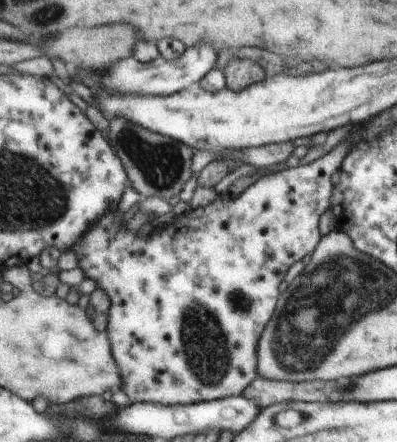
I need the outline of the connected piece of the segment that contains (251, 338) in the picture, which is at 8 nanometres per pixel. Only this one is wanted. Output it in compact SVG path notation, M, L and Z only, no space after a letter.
M347 136L334 145L327 154L311 163L306 165L294 163L285 170L261 176L235 198L229 198L227 194L214 195L205 206L181 213L159 232L151 230L145 236L137 236L137 232L128 231L127 222L122 223L121 217L116 215L117 205L113 206L103 218L97 218L97 222L91 228L87 228L85 234L69 248L69 251L77 256L77 268L83 272L84 278L95 282L95 288L103 290L109 298L104 331L109 339L109 346L112 346L112 357L116 362L117 372L121 375L119 389L129 398L130 404L151 402L151 404L161 404L161 406L185 406L185 404L197 404L197 402L217 400L233 395L239 396L251 384L257 376L257 345L260 342L261 333L265 330L267 320L271 318L275 310L275 302L278 302L279 288L277 286L281 284L285 270L289 270L293 262L307 256L307 252L313 252L317 242L320 242L319 238L322 236L317 232L317 218L325 212L325 208L329 206L329 198L332 198L329 176L338 170L349 146L351 146L351 140Z

